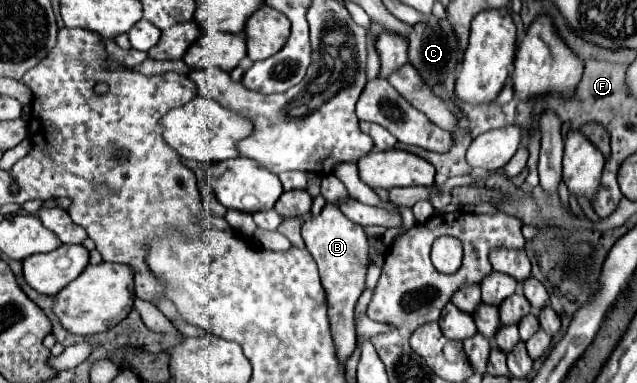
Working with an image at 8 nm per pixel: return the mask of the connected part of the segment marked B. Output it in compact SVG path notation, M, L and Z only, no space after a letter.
M326 203L320 215L306 215L302 225L302 237L306 249L318 263L320 279L326 289L328 297L328 317L334 335L334 343L338 347L338 359L346 363L350 353L356 347L356 333L354 333L354 305L364 291L364 277L366 267L370 263L368 257L368 243L362 225L354 225L334 203Z

